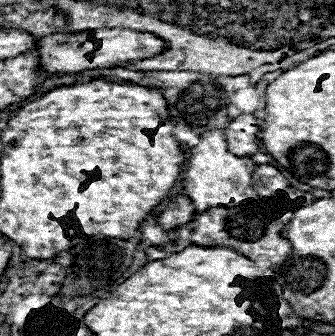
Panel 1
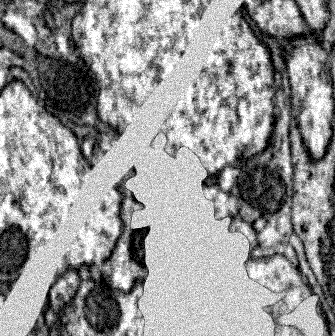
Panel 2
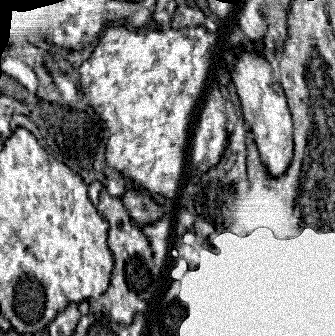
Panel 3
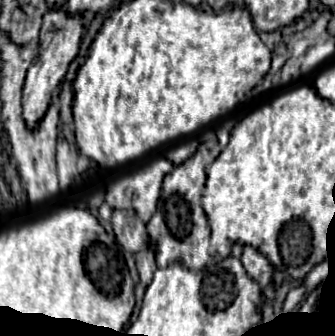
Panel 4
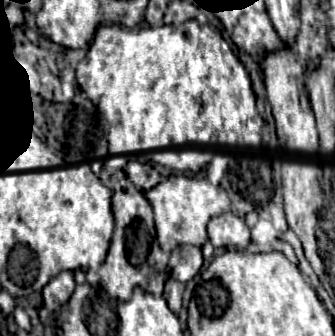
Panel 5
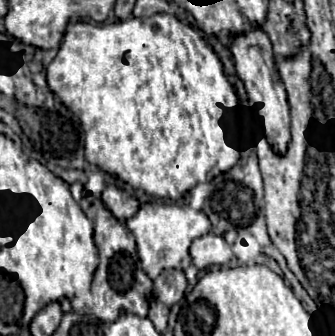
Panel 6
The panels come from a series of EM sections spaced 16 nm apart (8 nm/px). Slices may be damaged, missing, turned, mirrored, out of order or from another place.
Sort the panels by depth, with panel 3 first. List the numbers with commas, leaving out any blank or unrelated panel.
3, 2, 5, 1, 6, 4

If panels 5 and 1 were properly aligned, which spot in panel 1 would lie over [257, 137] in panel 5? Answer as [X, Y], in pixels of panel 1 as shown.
[114, 88]

